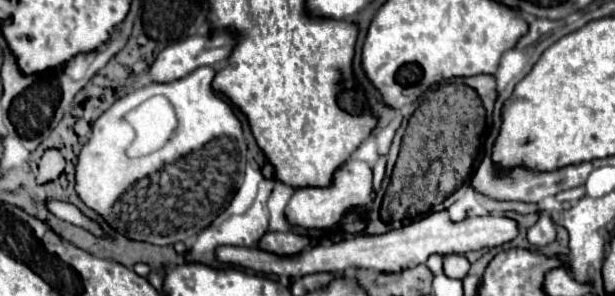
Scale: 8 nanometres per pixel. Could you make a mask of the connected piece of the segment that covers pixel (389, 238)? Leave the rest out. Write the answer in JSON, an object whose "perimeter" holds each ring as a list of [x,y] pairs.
{"perimeter":[[[433,212],[417,222],[411,222],[399,230],[391,230],[379,236],[347,236],[343,240],[321,242],[317,246],[305,248],[301,254],[295,256],[275,256],[269,252],[261,252],[257,248],[233,248],[233,246],[219,246],[215,250],[215,258],[223,264],[233,264],[239,268],[251,268],[263,274],[277,274],[285,278],[301,278],[307,274],[317,272],[349,272],[349,270],[375,270],[375,272],[401,272],[407,268],[415,268],[425,264],[431,254],[447,256],[447,254],[465,254],[471,250],[481,248],[495,248],[505,242],[511,242],[519,234],[519,224],[507,216],[467,216],[461,222],[453,222],[449,214]]]}

